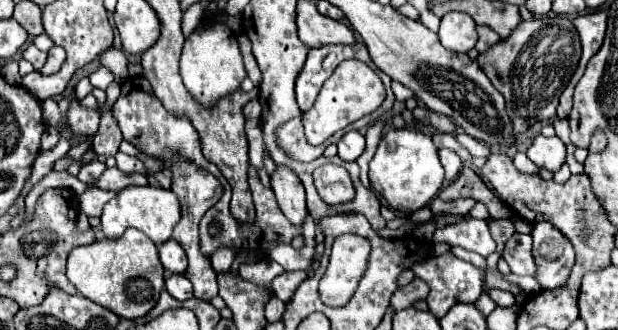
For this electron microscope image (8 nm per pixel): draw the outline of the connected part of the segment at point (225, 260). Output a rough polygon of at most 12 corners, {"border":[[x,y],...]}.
{"border":[[221,247],[211,256],[217,274],[230,269],[235,258]]}

